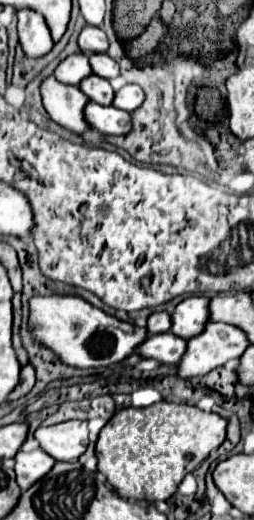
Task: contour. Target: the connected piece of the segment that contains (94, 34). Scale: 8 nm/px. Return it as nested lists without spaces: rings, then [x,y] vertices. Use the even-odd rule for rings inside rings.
[[[85,27],[79,35],[79,47],[83,53],[107,53],[109,41],[99,27]]]

